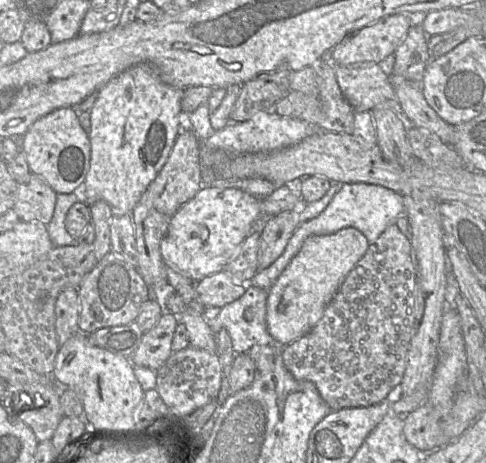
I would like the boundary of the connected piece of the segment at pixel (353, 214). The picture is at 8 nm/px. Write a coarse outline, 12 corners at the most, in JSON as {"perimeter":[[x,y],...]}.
{"perimeter":[[344,183],[299,225],[280,257],[249,285],[269,290],[310,236],[353,227],[375,242],[400,216],[403,196]]}

